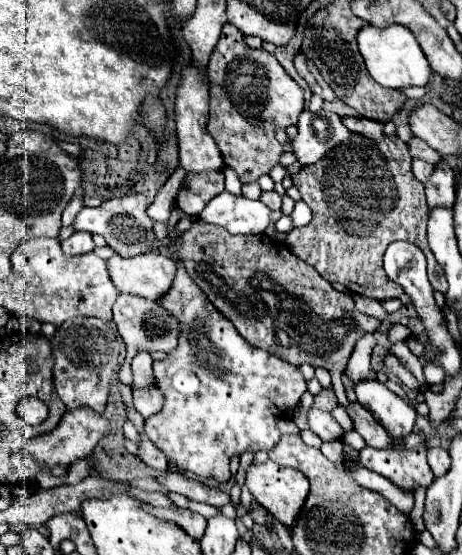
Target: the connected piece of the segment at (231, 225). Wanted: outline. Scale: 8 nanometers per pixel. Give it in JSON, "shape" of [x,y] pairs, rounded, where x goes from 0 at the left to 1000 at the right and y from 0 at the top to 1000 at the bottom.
{"shape":[[[483,344],[431,384],[431,395],[452,405],[487,409],[496,420],[569,420],[582,409],[587,377],[565,362]]]}

